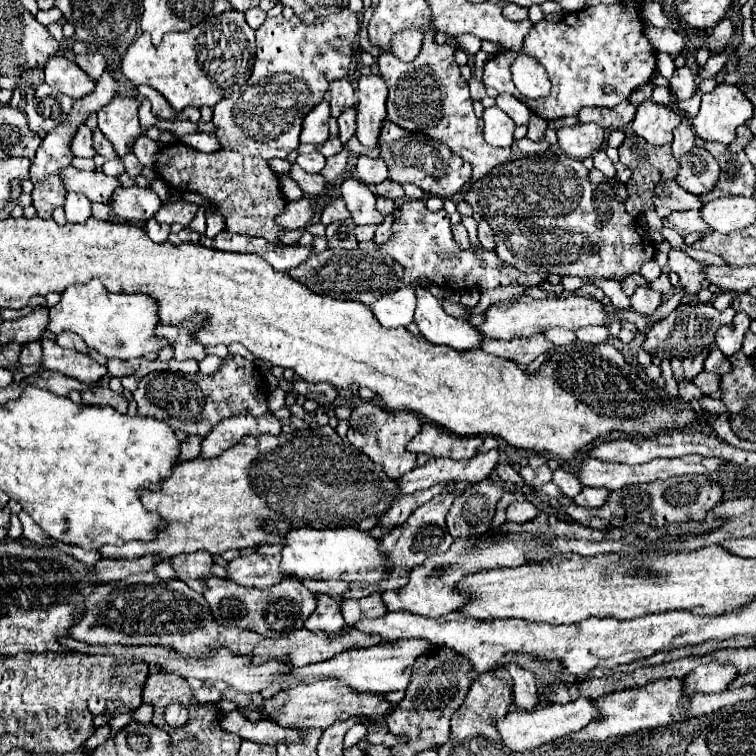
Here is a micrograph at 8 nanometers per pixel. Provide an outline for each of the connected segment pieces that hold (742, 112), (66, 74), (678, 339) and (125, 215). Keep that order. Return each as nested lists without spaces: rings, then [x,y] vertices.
[[[718,84],[712,92],[702,96],[700,112],[692,118],[694,132],[702,142],[732,144],[736,128],[752,118],[752,104],[730,84]]]
[[[52,56],[52,60],[48,60],[44,66],[44,74],[46,84],[54,86],[58,92],[68,94],[74,100],[82,98],[94,88],[94,80],[66,56]]]
[[[694,300],[692,304],[680,304],[676,310],[672,310],[672,314],[668,314],[666,318],[654,322],[654,326],[650,328],[650,332],[646,334],[644,340],[644,348],[658,358],[674,358],[674,356],[692,356],[696,352],[702,352],[706,346],[710,346],[714,342],[714,334],[720,326],[730,324],[734,318],[736,310],[732,306],[728,306],[724,312],[716,310],[710,302],[702,304],[698,300]]]
[[[130,186],[130,188],[116,188],[110,196],[112,216],[122,222],[146,222],[150,220],[158,208],[160,198],[150,188]]]

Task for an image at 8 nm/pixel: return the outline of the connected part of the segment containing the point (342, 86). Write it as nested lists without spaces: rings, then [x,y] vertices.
[[[342,78],[330,84],[330,108],[332,108],[332,116],[338,118],[344,110],[354,106],[354,88],[352,84]]]

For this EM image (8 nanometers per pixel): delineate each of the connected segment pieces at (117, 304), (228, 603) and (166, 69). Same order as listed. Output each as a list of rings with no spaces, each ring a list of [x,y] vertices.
[[[94,278],[88,284],[72,284],[62,292],[62,300],[50,308],[48,330],[54,334],[74,332],[92,350],[106,358],[140,358],[164,348],[164,340],[154,338],[158,324],[156,302],[144,294],[112,294],[104,284]]]
[[[216,576],[204,578],[206,592],[204,598],[212,610],[214,620],[220,626],[226,628],[248,628],[252,632],[258,632],[262,636],[288,636],[300,628],[304,628],[304,622],[316,608],[316,594],[304,588],[302,582],[284,578],[280,584],[270,588],[240,588],[238,584],[232,584],[230,580],[222,580]]]
[[[228,10],[186,32],[164,36],[158,48],[150,44],[148,34],[142,34],[126,50],[122,58],[122,74],[136,86],[148,84],[156,88],[176,110],[188,106],[212,108],[248,82],[254,58],[254,30],[246,24],[242,12]]]

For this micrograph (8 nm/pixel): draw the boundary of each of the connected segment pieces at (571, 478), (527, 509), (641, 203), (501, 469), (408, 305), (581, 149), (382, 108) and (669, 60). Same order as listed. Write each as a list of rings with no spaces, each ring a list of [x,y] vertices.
[[[556,468],[556,470],[554,470],[552,482],[556,482],[556,484],[560,486],[560,490],[562,490],[568,498],[578,496],[580,490],[582,490],[582,484],[578,482],[578,478],[576,478],[572,472],[564,470],[564,468]]]
[[[516,500],[516,502],[512,502],[508,506],[506,520],[508,522],[516,522],[516,524],[524,524],[524,522],[532,520],[536,514],[538,514],[538,510],[536,510],[536,506],[532,502],[528,502],[528,500]]]
[[[640,136],[626,138],[622,142],[622,146],[618,148],[618,152],[620,152],[620,162],[626,168],[630,168],[630,172],[632,172],[632,178],[626,182],[628,198],[626,198],[624,206],[626,206],[626,212],[630,216],[638,218],[648,208],[654,208],[654,188],[656,188],[656,184],[662,184],[662,182],[668,182],[668,180],[676,180],[678,164],[676,164],[676,160],[672,160],[670,146],[652,146]]]
[[[504,460],[496,466],[496,474],[502,478],[502,482],[512,482],[512,484],[520,484],[522,482],[518,472],[508,462],[504,462]]]
[[[412,282],[392,294],[378,298],[374,304],[370,304],[372,314],[384,328],[402,328],[412,322],[414,306],[416,306],[416,296],[412,288],[416,288],[416,284],[420,282]]]
[[[576,124],[556,130],[558,146],[572,158],[586,158],[602,148],[604,130],[596,124]]]
[[[370,74],[370,76],[360,76],[358,80],[358,128],[356,128],[356,138],[360,144],[368,148],[376,148],[378,132],[382,126],[382,120],[386,118],[386,96],[388,96],[388,86],[382,80],[382,76]]]
[[[658,54],[658,72],[660,72],[664,78],[670,78],[674,70],[676,70],[674,58],[672,58],[670,54]]]

